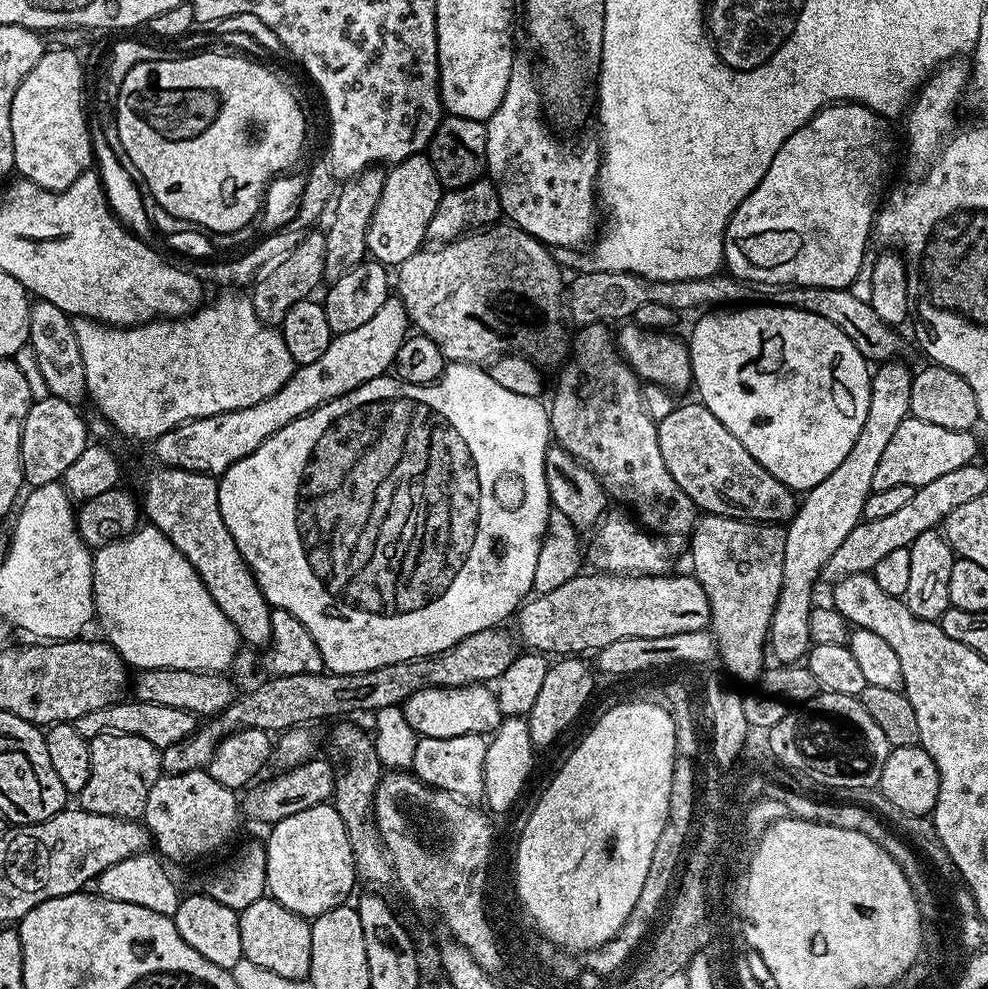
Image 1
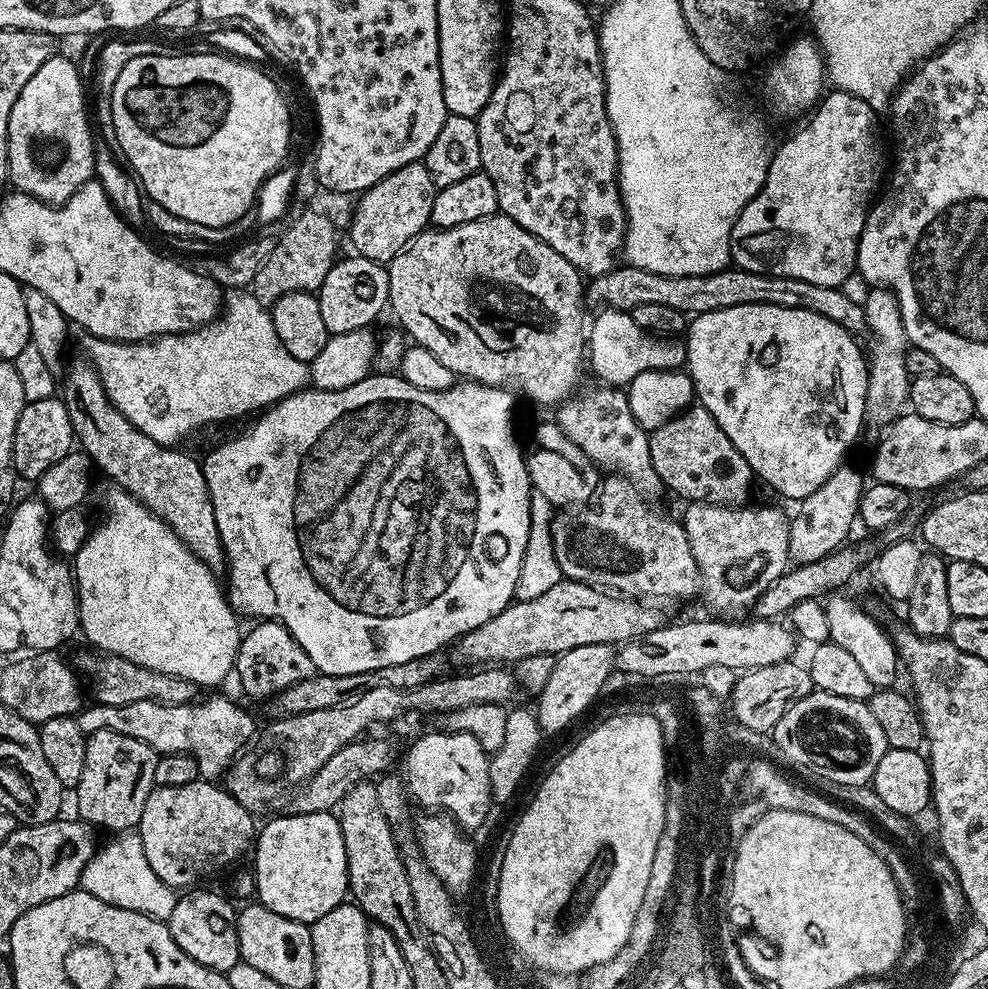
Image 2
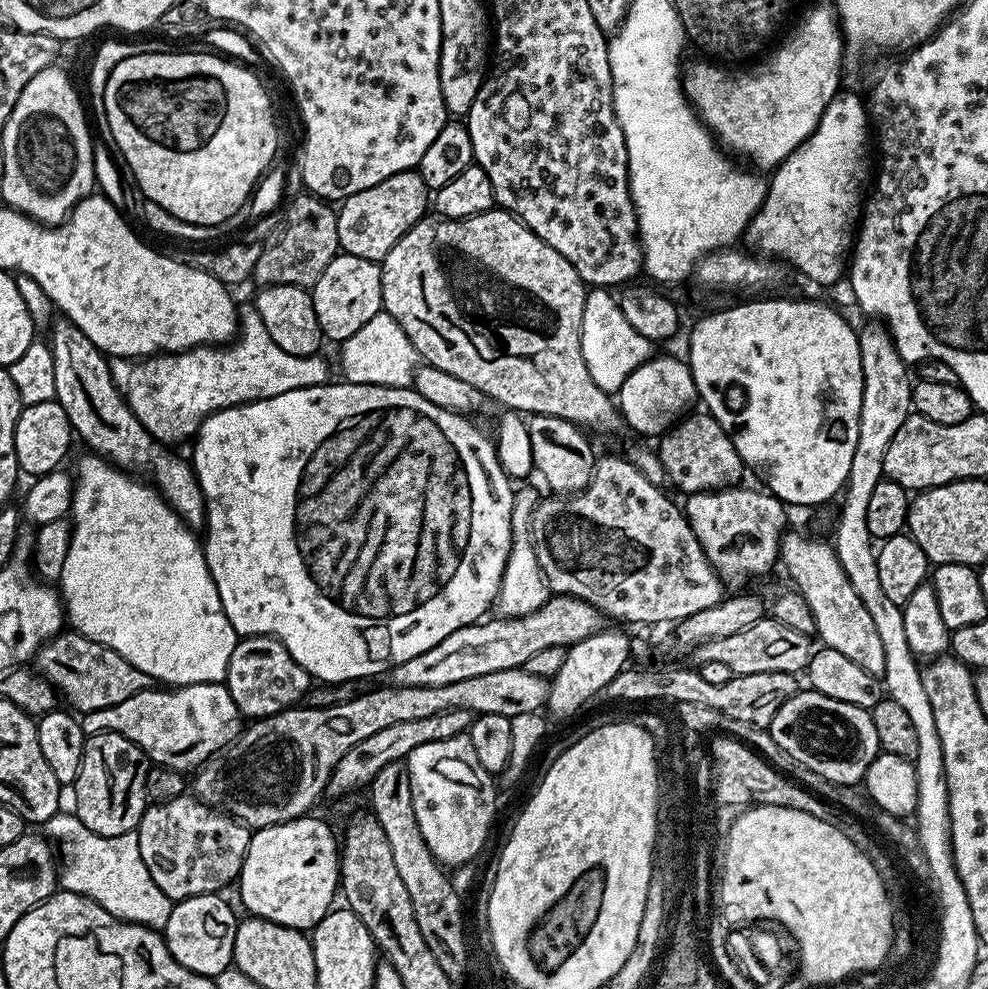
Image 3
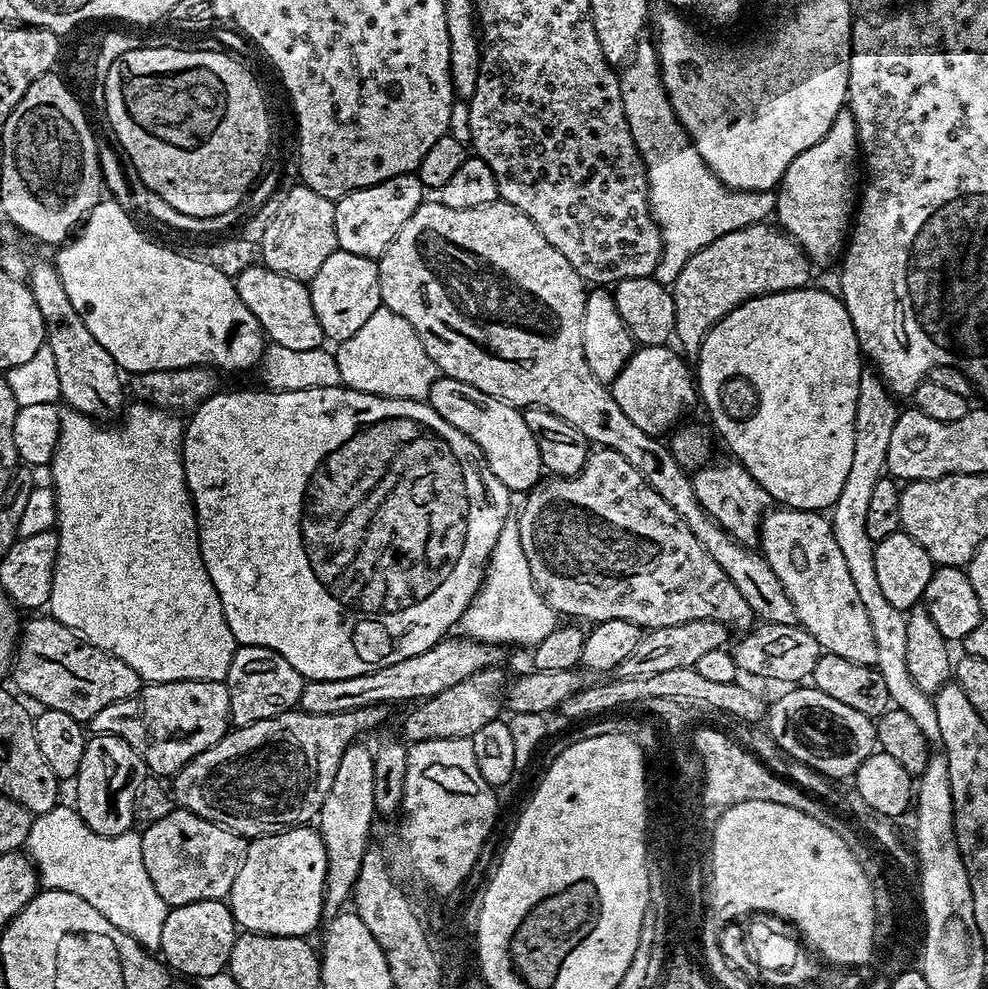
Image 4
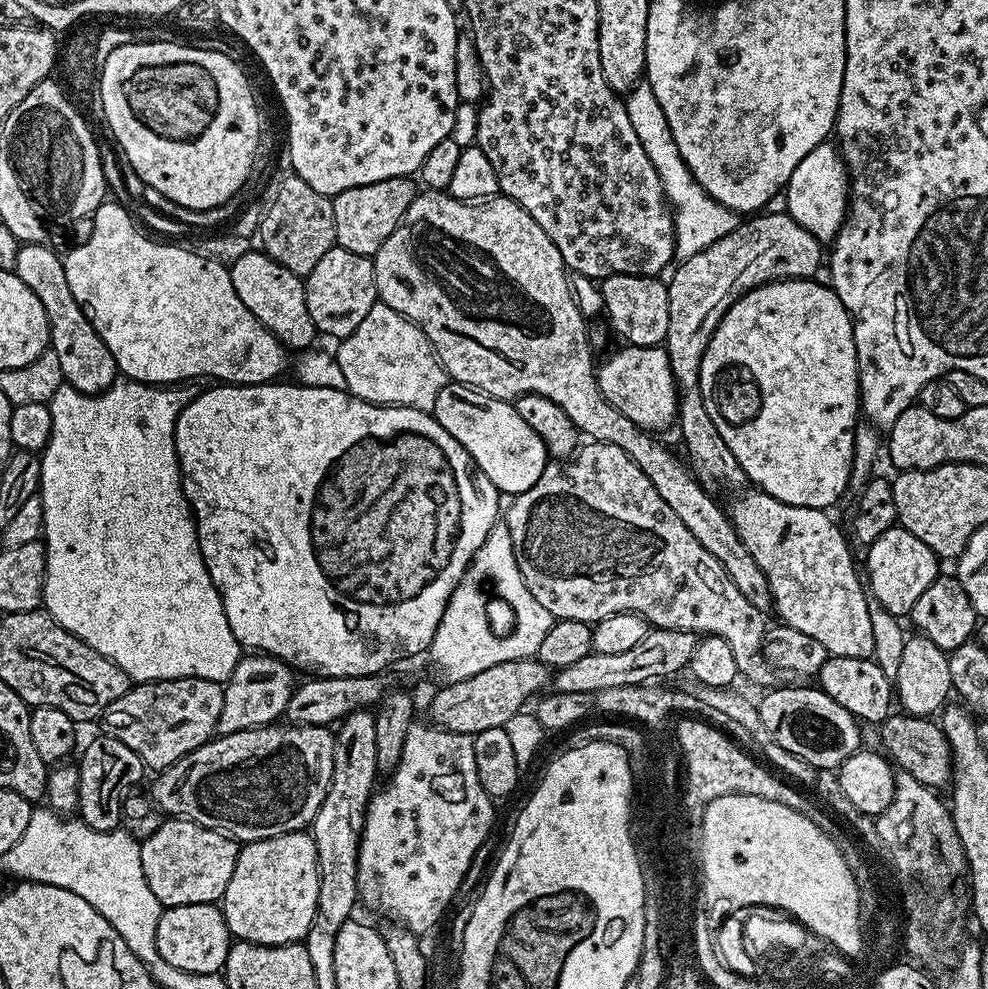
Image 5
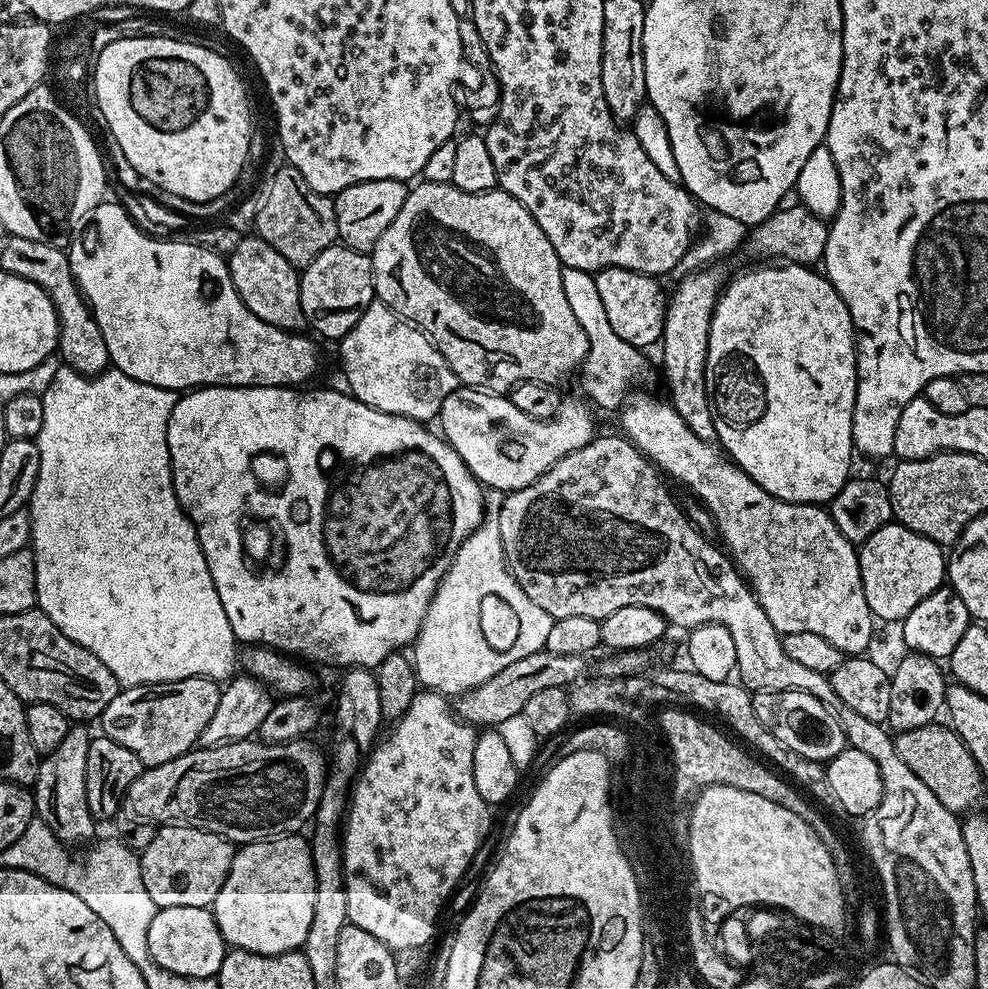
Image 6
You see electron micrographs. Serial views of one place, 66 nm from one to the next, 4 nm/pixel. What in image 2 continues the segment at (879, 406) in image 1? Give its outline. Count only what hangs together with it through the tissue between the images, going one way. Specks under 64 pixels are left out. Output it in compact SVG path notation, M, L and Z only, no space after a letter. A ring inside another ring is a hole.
M848 462L841 464L837 472L832 474L818 490L814 490L814 494L799 501L800 513L791 517L792 525L790 526L789 554L793 565L810 564L826 558L831 552L841 547L847 541L844 539L851 534L852 523L855 525L860 515L860 499L866 487L866 476L864 480L863 474L858 469L851 468L850 464Z

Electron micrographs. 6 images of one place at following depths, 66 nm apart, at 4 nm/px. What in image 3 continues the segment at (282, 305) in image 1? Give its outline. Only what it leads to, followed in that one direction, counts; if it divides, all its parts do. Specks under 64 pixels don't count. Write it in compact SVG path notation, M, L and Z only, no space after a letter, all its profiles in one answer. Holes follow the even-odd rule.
M301 194L287 201L284 217L279 217L276 229L260 245L258 266L254 266L257 285L285 284L311 289L322 278L322 270L340 252L337 209L319 196Z

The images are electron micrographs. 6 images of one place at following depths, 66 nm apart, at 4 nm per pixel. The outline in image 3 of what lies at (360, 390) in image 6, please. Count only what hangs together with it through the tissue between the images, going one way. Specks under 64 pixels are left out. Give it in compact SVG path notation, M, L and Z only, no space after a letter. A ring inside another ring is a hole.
M381 310L374 318L366 322L357 334L341 343L340 362L347 383L386 385L391 388L409 387L415 379L420 359L413 343L402 326L388 312Z

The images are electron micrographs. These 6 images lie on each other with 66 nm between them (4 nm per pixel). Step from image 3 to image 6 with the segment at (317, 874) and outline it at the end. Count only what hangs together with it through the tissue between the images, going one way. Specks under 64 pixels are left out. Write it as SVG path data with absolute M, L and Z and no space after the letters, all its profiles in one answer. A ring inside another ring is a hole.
M289 834L271 840L258 840L254 844L243 845L237 851L226 882L222 890L218 890L218 898L210 906L225 945L267 956L303 949L306 930L310 930L310 922L314 918L316 875L311 843L302 837L300 834Z

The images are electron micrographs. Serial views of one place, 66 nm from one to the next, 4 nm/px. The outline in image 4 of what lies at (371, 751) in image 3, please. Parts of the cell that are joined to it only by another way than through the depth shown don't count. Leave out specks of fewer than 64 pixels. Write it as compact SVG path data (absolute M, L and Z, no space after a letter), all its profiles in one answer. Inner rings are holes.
M503 667L484 668L478 674L472 674L458 686L450 686L450 690L442 690L442 694L431 696L415 705L416 708L404 720L403 739L409 745L427 740L441 740L442 738L469 739L486 722L497 719L502 712L502 693L506 687L506 675Z

